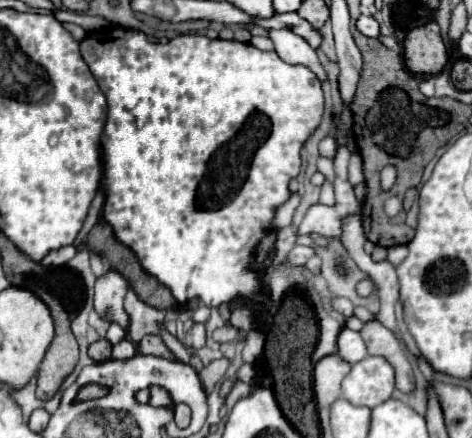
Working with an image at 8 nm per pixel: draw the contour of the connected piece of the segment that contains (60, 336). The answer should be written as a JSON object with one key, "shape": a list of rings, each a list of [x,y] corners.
{"shape":[[[47,291],[45,295],[41,295],[41,299],[47,303],[53,323],[55,323],[55,337],[37,373],[37,397],[41,401],[47,401],[59,391],[65,377],[75,369],[77,359],[79,359],[79,347],[71,333],[69,317],[65,309],[61,307],[61,303]]]}

